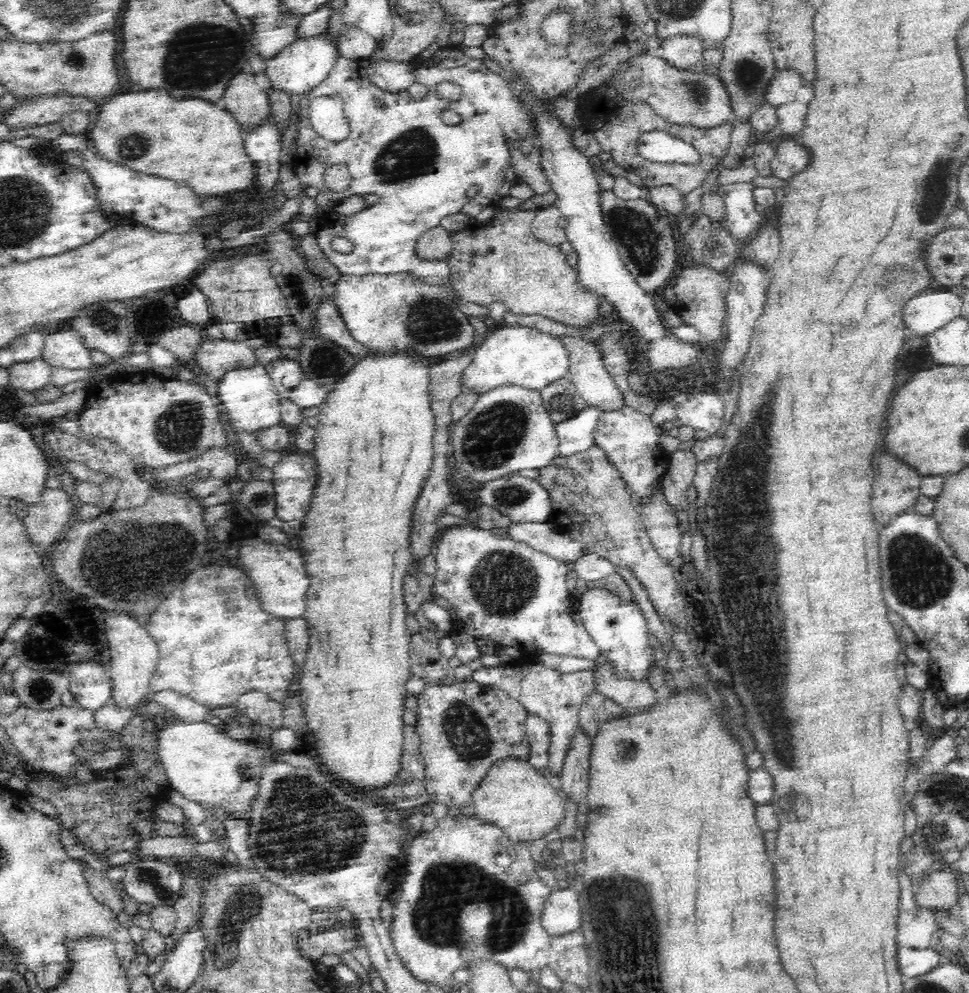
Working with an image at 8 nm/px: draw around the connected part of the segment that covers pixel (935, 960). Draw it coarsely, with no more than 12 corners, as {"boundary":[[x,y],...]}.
{"boundary":[[898,948],[906,977],[920,976],[940,964],[937,950]]}

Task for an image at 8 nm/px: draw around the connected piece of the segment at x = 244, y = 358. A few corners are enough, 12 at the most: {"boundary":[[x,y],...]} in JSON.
{"boundary":[[205,338],[194,362],[218,386],[258,363],[245,341]]}

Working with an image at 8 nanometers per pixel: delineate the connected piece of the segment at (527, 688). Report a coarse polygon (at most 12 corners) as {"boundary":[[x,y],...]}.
{"boundary":[[537,662],[481,667],[478,684],[506,691],[548,721],[548,770],[561,778],[593,671]]}

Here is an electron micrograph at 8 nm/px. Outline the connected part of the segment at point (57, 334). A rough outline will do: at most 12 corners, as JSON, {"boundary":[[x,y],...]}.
{"boundary":[[53,328],[41,359],[54,368],[94,368],[81,336]]}

